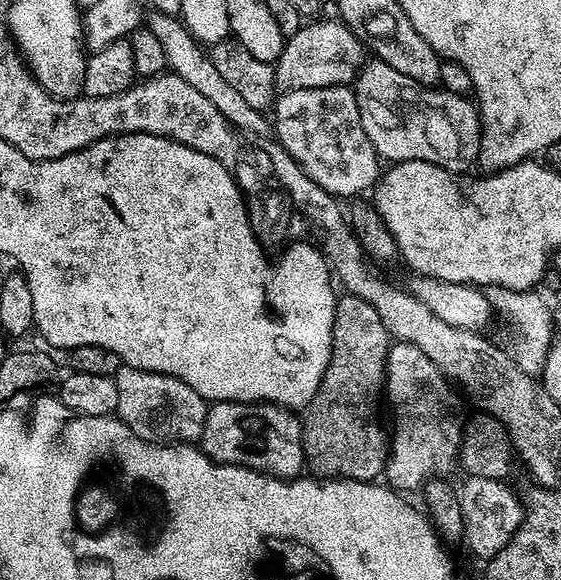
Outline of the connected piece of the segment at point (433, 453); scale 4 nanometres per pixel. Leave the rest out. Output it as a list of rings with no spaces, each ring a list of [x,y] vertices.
[[[396,342],[392,346],[387,354],[385,399],[388,404],[391,402],[395,424],[389,427],[385,479],[394,490],[418,492],[430,479],[450,476],[450,471],[456,470],[465,419],[455,408],[455,394],[451,380],[439,372],[417,345]]]

